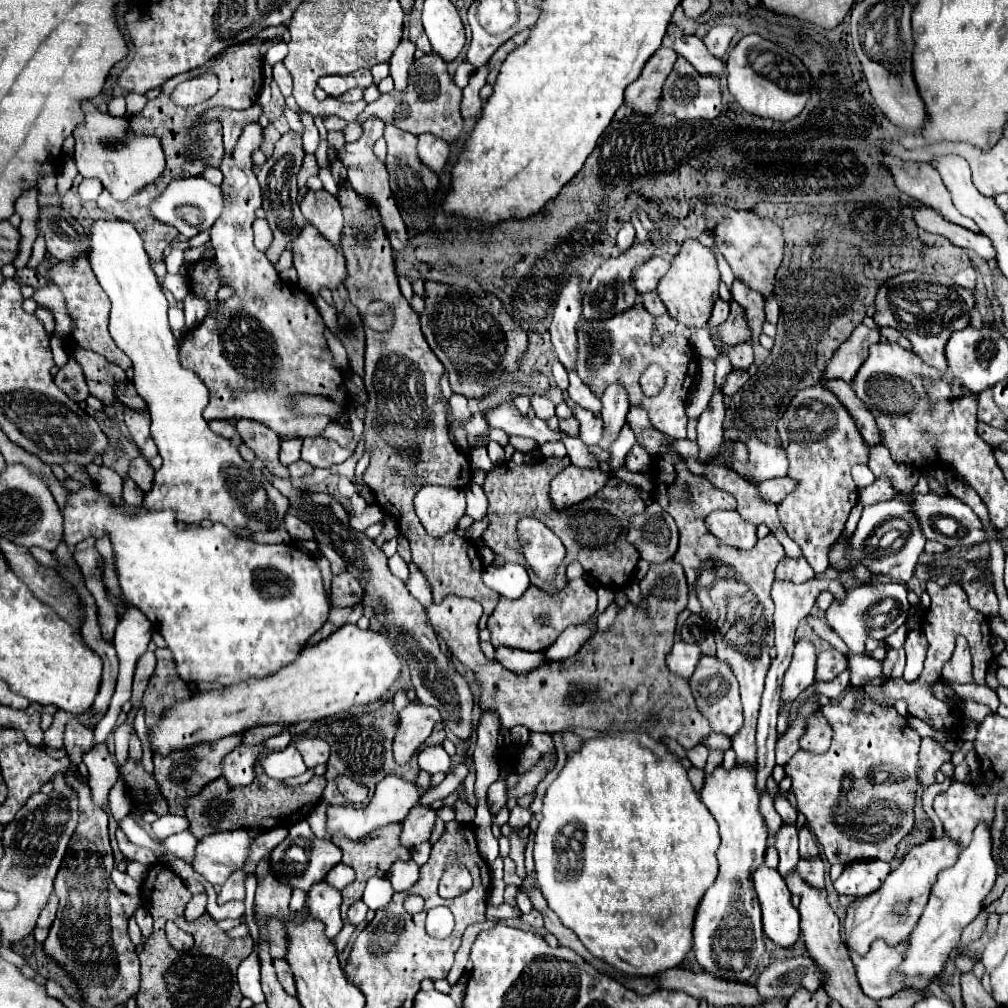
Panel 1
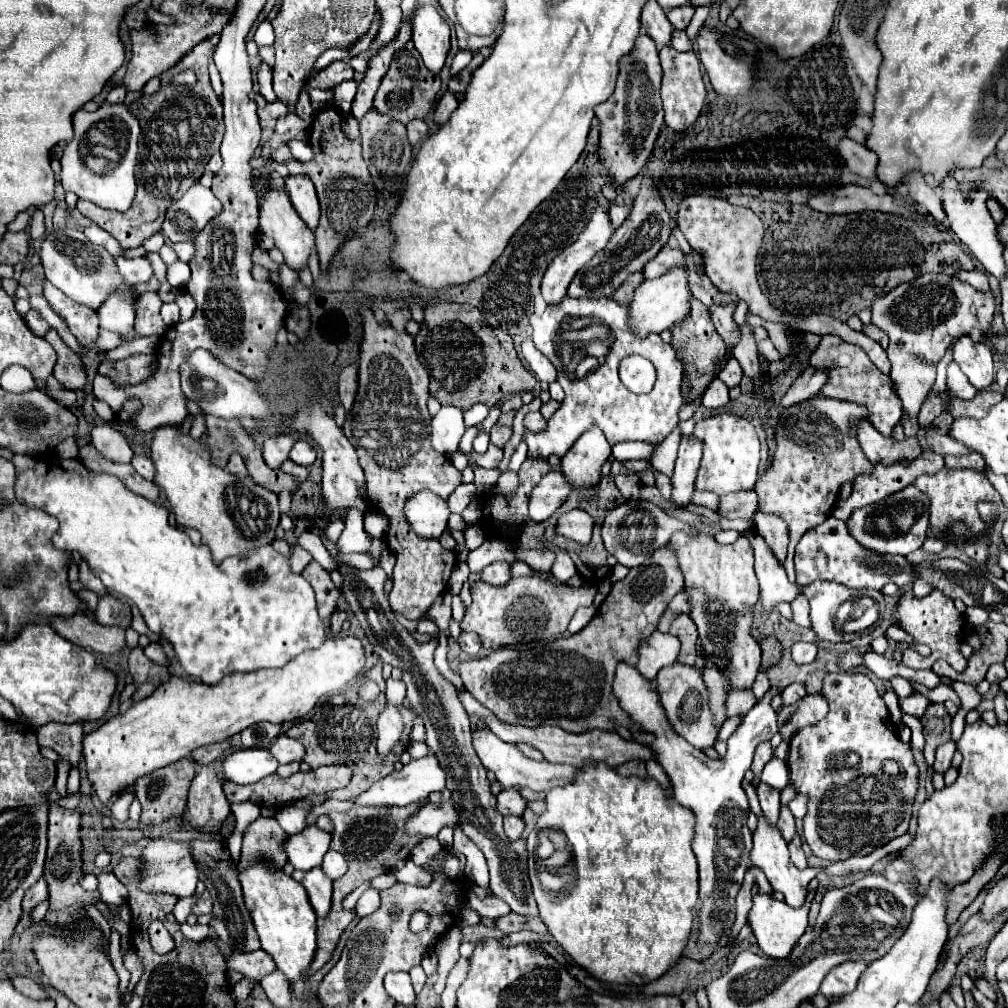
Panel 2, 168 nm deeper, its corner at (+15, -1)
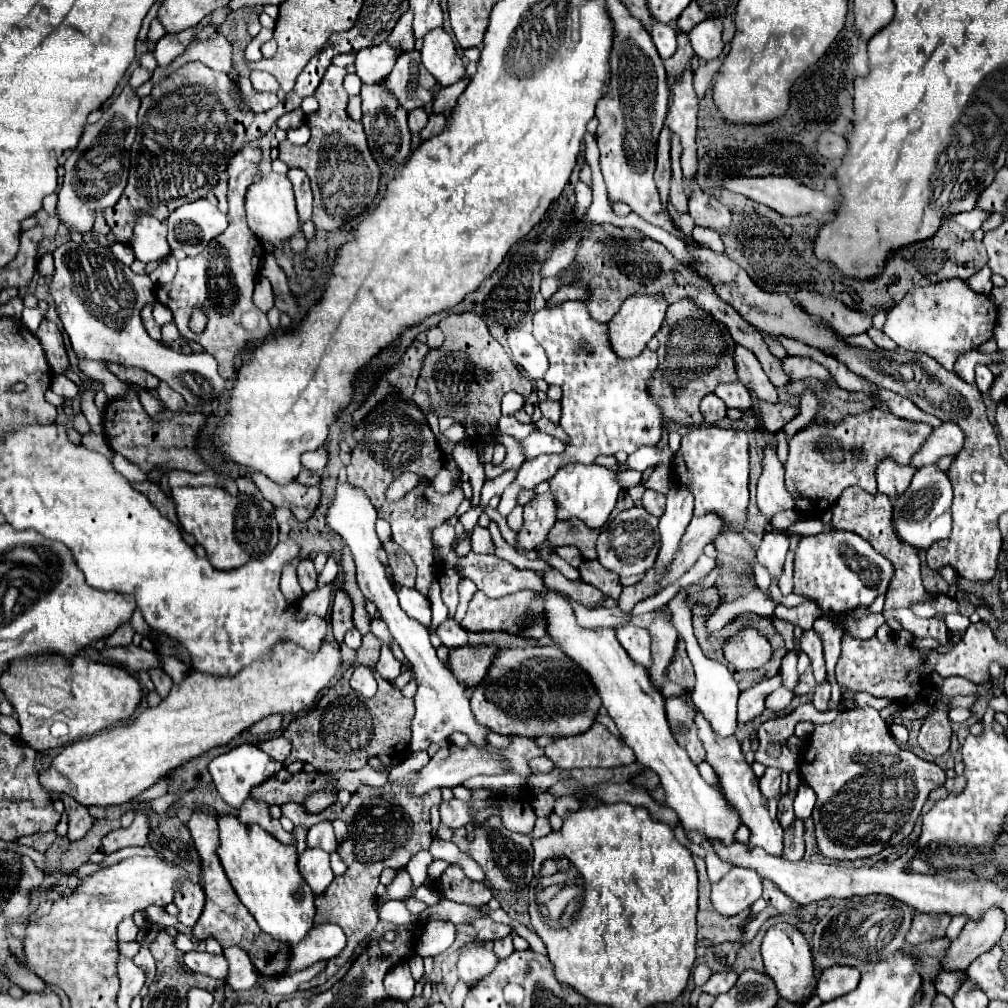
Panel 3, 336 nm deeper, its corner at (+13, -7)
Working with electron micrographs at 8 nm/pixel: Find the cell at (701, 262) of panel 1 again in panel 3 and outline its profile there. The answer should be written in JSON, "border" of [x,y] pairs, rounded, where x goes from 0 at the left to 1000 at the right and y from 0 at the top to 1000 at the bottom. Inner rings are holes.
{"border":[[[631,292],[631,294],[621,296],[615,310],[603,319],[603,331],[605,331],[609,349],[617,355],[633,353],[641,345],[641,341],[651,333],[651,329],[655,327],[661,308],[663,308],[663,300],[661,300],[659,292]]]}

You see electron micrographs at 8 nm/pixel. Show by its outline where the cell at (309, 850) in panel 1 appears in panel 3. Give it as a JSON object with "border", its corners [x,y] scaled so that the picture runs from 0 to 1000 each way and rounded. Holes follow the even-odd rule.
{"border":[[[315,815],[306,823],[304,841],[312,841],[312,839],[321,841],[323,845],[331,845],[333,843],[335,835],[331,831],[331,823],[329,823],[327,815]]]}

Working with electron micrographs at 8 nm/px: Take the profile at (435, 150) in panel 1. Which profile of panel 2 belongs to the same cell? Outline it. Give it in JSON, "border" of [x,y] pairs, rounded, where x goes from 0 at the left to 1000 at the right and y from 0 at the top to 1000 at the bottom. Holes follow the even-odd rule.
{"border":[[[417,117],[407,119],[407,121],[403,123],[403,127],[405,127],[405,139],[407,139],[409,145],[413,145],[419,137],[425,135],[425,125],[423,125],[423,121],[417,119]]]}

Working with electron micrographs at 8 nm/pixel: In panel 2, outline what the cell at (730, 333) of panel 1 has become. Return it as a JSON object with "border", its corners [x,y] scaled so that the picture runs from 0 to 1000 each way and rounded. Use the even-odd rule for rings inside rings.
{"border":[[[685,296],[685,312],[683,315],[679,315],[677,319],[671,319],[667,325],[667,339],[665,343],[671,349],[671,355],[677,359],[679,371],[685,377],[685,389],[679,395],[681,401],[687,401],[688,397],[692,397],[696,393],[696,389],[704,383],[704,379],[710,375],[710,365],[712,361],[718,357],[720,353],[720,343],[716,339],[716,335],[712,333],[706,317],[704,317],[704,310],[702,304],[698,304],[696,300],[692,300],[690,296]]]}

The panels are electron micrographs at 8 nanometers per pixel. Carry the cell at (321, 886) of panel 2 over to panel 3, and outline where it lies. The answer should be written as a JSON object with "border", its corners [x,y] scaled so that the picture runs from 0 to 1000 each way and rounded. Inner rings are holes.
{"border":[[[310,841],[304,843],[298,851],[296,851],[296,863],[300,867],[300,871],[304,873],[304,877],[310,881],[310,885],[313,889],[321,887],[323,881],[329,877],[331,873],[331,865],[327,861],[327,853],[325,853],[325,845],[321,845],[319,841]]]}

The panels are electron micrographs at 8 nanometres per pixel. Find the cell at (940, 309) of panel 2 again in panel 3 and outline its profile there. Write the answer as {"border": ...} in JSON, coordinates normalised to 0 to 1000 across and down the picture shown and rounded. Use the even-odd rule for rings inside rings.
{"border":[[[935,278],[923,284],[909,284],[903,288],[879,313],[877,329],[901,349],[917,349],[929,355],[938,367],[944,367],[948,355],[970,345],[984,335],[990,313],[988,302],[974,292],[960,286],[956,278]]]}

